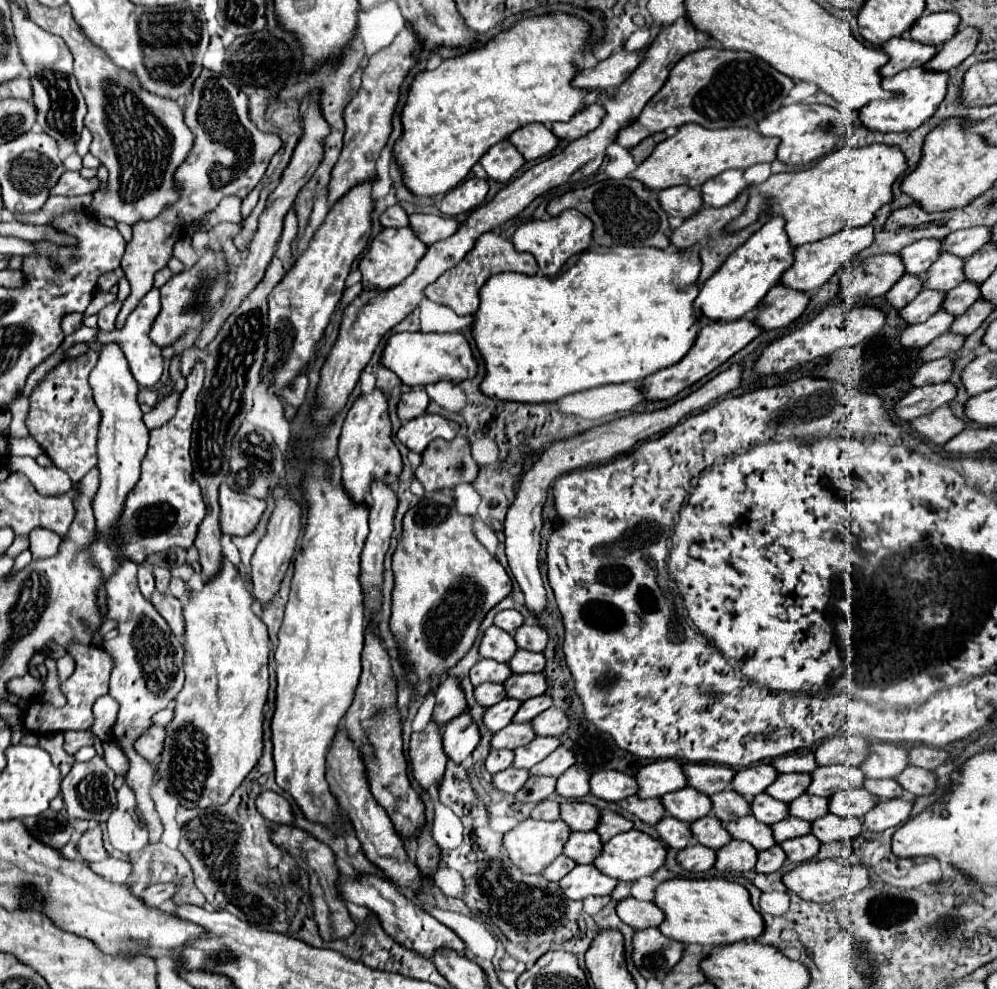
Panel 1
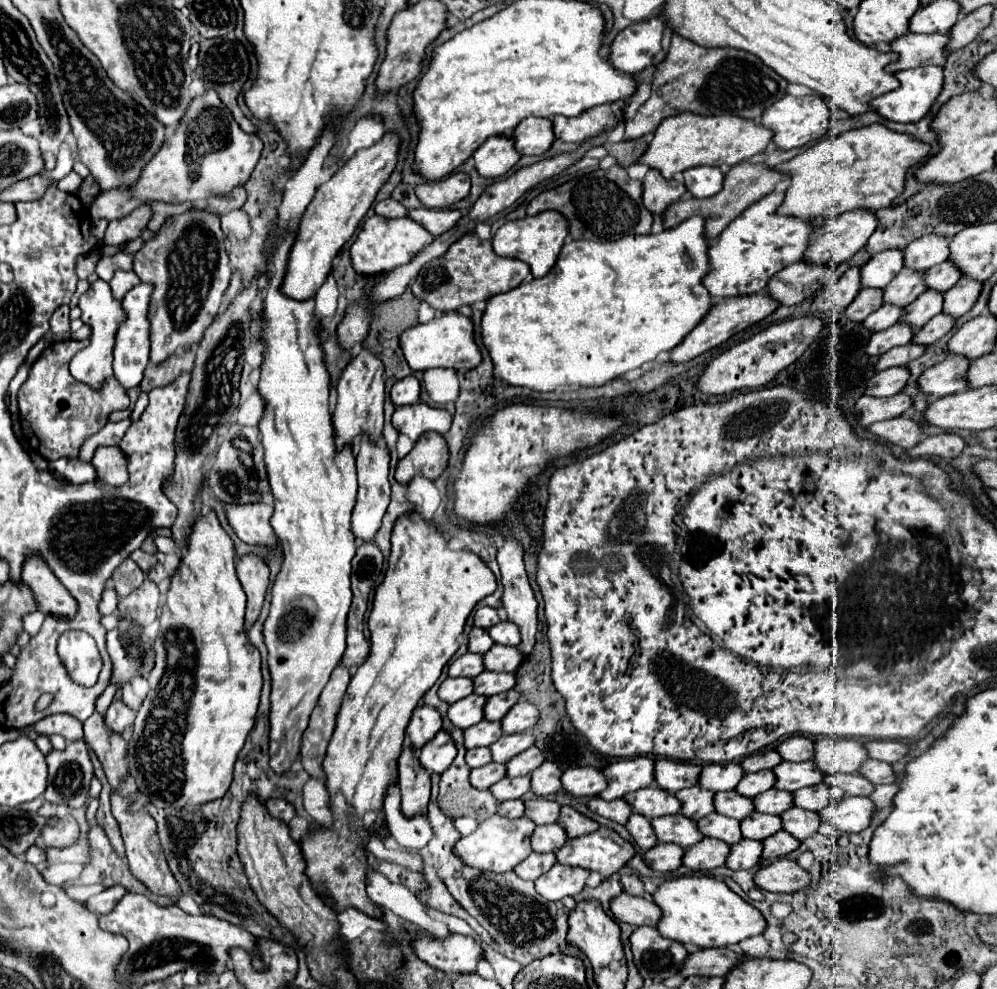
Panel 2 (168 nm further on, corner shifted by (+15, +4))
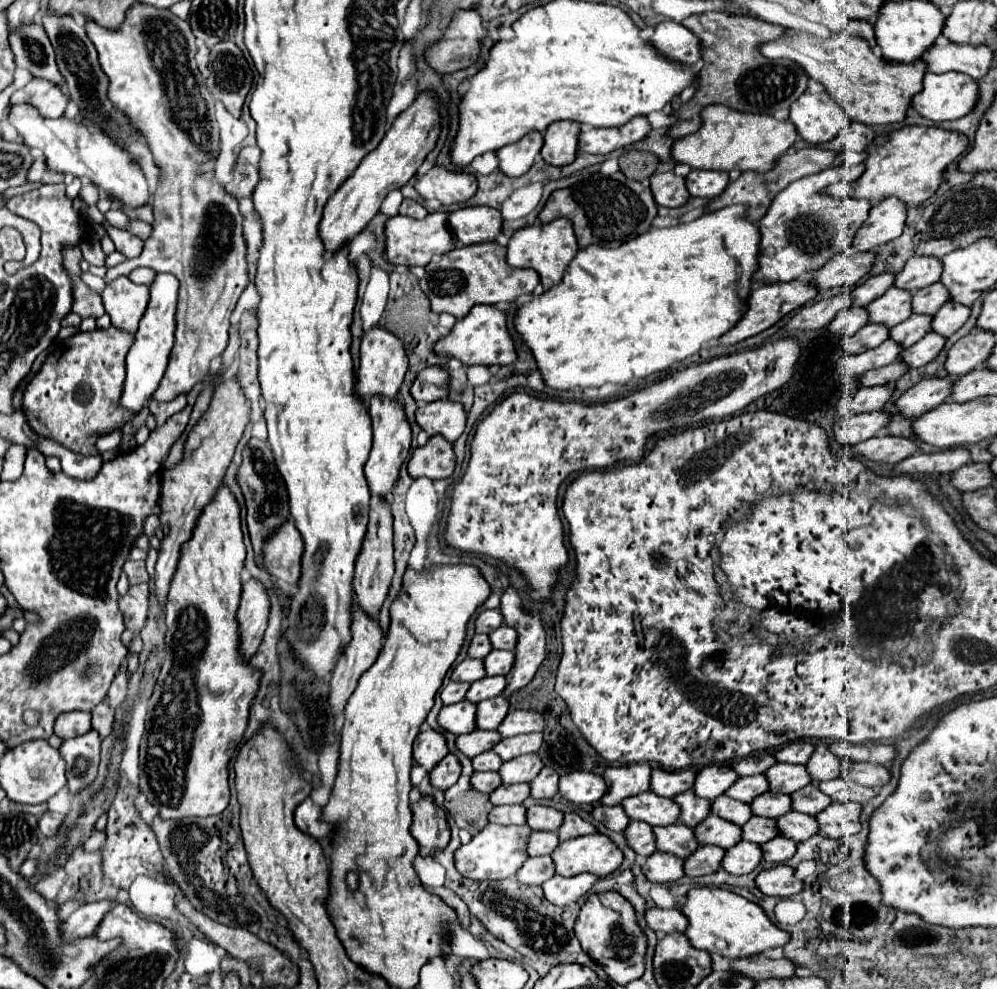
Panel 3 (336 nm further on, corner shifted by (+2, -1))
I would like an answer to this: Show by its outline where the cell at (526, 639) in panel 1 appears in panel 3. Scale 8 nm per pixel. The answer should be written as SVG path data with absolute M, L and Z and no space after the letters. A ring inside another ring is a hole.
M501 625L501 627L497 627L493 633L489 633L489 641L491 641L493 649L513 651L513 649L515 649L515 643L517 643L517 633L515 633L511 627Z

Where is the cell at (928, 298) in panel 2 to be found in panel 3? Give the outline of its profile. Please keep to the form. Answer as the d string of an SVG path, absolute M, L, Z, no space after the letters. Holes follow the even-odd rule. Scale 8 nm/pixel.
M911 315L901 325L895 325L893 329L889 329L889 339L897 341L903 349L907 349L909 345L917 343L925 333L931 331L931 319L933 317L929 315Z

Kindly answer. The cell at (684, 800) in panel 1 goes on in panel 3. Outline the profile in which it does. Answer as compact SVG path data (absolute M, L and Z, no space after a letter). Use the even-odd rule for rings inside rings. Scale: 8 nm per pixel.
M651 791L627 797L623 803L623 809L629 819L645 821L651 827L655 825L671 825L679 819L679 807L673 799L659 797Z

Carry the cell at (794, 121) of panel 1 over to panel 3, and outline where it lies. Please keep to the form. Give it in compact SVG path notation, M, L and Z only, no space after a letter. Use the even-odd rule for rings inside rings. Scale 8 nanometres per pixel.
M827 91L803 93L791 105L789 121L797 127L799 137L811 145L837 137L849 123L845 111L829 97Z

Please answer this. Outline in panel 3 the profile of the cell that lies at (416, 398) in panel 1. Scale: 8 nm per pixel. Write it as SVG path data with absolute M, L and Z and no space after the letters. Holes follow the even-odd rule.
M441 365L423 369L417 373L417 379L413 381L411 395L417 403L429 403L437 399L445 399L449 395L449 371Z

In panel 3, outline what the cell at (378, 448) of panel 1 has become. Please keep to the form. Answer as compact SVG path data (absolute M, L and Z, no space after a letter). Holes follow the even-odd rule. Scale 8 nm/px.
M379 325L365 331L363 341L361 341L361 367L357 373L359 397L363 401L369 401L377 393L387 395L387 397L395 397L399 393L399 387L403 383L405 373L407 373L407 353L405 353L403 341L397 339L397 335L389 333L387 329L381 329Z

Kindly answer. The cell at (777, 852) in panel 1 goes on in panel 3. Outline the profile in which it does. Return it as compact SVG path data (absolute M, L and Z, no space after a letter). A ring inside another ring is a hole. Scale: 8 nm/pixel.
M739 841L733 849L725 851L721 861L721 869L731 875L745 875L751 873L761 863L761 847L753 845L751 841Z

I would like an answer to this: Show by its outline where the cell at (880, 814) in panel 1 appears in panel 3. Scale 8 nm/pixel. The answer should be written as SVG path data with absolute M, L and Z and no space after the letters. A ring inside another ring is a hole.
M831 803L821 813L815 815L819 823L819 835L825 833L825 837L841 839L845 835L853 835L861 831L859 823L861 805L857 803Z

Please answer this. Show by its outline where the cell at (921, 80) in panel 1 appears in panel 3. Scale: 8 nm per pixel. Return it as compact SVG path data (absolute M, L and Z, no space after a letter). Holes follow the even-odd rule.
M925 73L923 91L913 97L913 107L931 121L965 117L979 101L979 85L963 73Z

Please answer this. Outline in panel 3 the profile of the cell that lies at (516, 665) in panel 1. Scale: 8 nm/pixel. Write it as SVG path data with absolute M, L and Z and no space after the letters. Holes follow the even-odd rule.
M491 651L485 659L485 673L487 675L507 675L513 667L513 653L511 651Z

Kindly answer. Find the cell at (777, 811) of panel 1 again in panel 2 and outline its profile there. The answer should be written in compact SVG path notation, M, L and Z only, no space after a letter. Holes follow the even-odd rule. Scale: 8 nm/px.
M736 790L716 792L714 806L716 806L716 812L720 812L724 816L730 816L730 818L736 818L736 820L748 818L748 814L752 814L752 810L754 810L752 800L740 796Z

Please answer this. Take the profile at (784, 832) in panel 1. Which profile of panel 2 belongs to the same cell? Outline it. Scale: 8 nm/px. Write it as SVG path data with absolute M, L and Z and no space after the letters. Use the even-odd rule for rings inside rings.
M752 812L746 820L742 820L740 828L742 828L742 836L744 838L750 838L750 840L766 840L768 836L780 832L782 830L782 824L780 824L780 816Z

